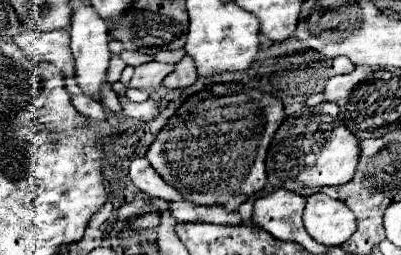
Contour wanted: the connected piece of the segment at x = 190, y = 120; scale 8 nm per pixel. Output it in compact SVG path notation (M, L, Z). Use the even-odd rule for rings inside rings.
M214 85L212 89L200 91L196 95L206 95L206 99L194 101L188 99L176 115L168 121L168 125L158 133L156 141L150 145L146 159L150 165L164 177L166 183L174 185L186 201L198 205L220 205L228 211L238 209L248 197L266 185L266 169L264 159L268 145L284 119L284 105L280 99L264 95L258 89L250 89L246 85Z

